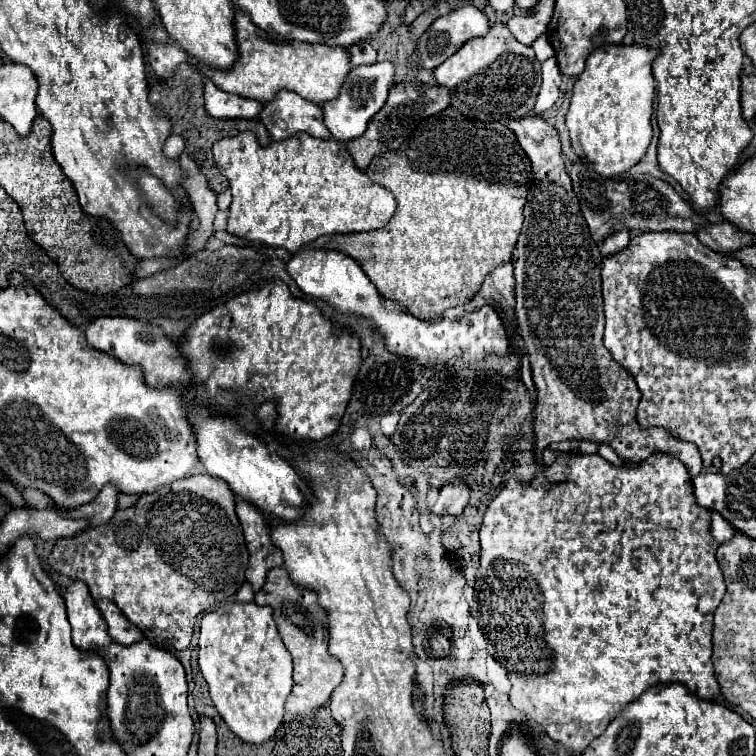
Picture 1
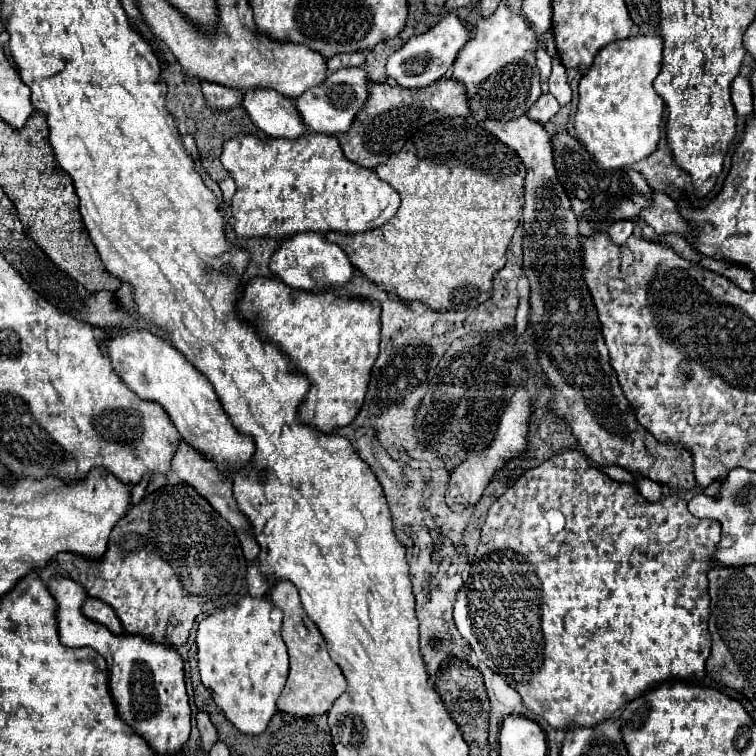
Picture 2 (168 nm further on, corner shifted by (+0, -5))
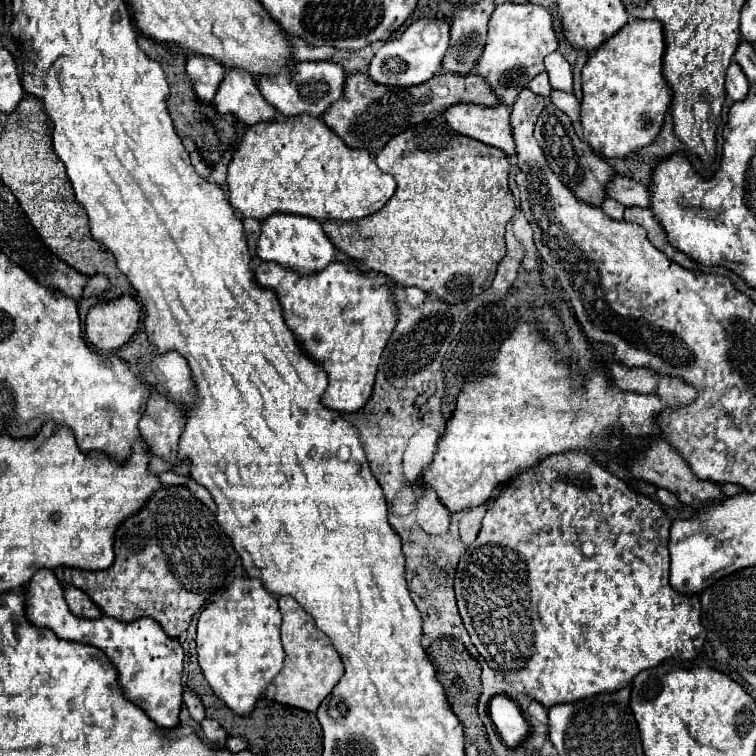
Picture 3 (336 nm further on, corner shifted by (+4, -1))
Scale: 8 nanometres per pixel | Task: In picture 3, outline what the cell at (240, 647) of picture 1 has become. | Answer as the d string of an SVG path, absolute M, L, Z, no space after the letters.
M250 577L234 579L198 617L198 663L216 697L220 697L236 715L248 715L254 711L264 687L284 665L280 623L282 615L276 597L264 589L260 579Z

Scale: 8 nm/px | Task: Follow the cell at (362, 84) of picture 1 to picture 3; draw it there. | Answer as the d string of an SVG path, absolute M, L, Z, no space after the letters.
M310 61L310 63L294 63L290 69L282 69L278 75L260 75L258 87L262 97L278 109L280 115L314 115L320 117L330 103L340 99L344 89L344 69L332 61Z

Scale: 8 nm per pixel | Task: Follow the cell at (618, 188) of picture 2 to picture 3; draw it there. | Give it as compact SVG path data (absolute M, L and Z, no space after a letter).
M546 99L546 105L536 121L534 137L538 139L552 171L574 191L574 195L586 203L602 205L602 199L606 197L604 185L614 175L614 169L604 159L600 159L598 155L592 153L592 149L578 137L568 115L564 115L564 111L556 109L556 105L550 99Z

